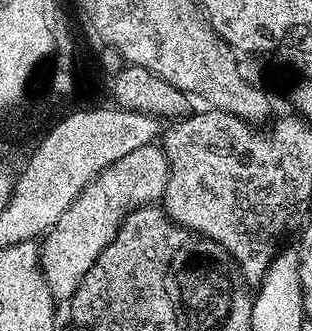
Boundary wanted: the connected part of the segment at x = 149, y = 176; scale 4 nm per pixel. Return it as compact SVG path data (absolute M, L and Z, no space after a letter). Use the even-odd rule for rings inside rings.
M158 143L137 146L125 154L125 158L117 158L117 162L110 164L97 178L89 184L74 200L73 206L65 210L61 218L48 231L40 243L40 268L46 278L46 284L50 288L51 296L59 302L70 301L76 292L81 279L89 272L90 266L100 257L107 248L109 242L117 234L117 230L123 224L130 212L138 208L145 208L162 201L165 194L165 186L169 182L169 162Z

